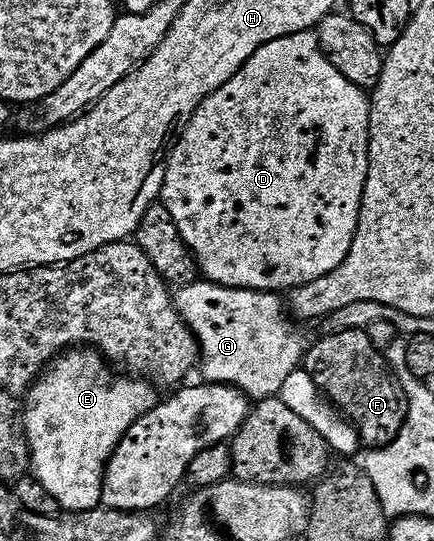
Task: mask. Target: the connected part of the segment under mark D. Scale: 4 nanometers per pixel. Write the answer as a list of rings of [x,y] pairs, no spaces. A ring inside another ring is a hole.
[[[297,32],[294,36],[282,36],[279,40],[261,45],[247,59],[243,69],[224,88],[218,88],[213,95],[203,101],[193,120],[196,128],[187,136],[187,148],[180,150],[179,157],[171,164],[171,172],[169,168],[166,173],[165,200],[167,196],[167,208],[171,211],[168,212],[169,219],[178,226],[181,238],[191,247],[191,252],[195,255],[200,273],[210,283],[219,284],[223,288],[247,288],[252,292],[283,294],[283,291],[286,293],[288,290],[301,287],[302,284],[312,284],[313,281],[330,275],[348,263],[347,255],[353,252],[353,247],[347,242],[347,232],[343,232],[343,236],[327,236],[327,240],[315,240],[315,244],[323,245],[322,248],[318,248],[316,253],[307,251],[307,176],[311,176],[311,172],[327,172],[327,164],[331,164],[331,176],[339,180],[339,192],[343,192],[343,196],[351,196],[351,200],[347,200],[351,208],[355,208],[355,200],[365,200],[365,193],[359,188],[359,184],[367,184],[369,179],[363,173],[363,152],[359,152],[359,156],[351,152],[351,160],[343,160],[343,156],[339,156],[339,172],[335,172],[335,156],[327,156],[327,100],[331,100],[331,96],[343,96],[343,100],[351,100],[351,104],[355,104],[355,112],[359,112],[359,120],[363,120],[363,124],[371,124],[368,93],[356,84],[350,84],[336,70],[333,62],[329,62],[329,58],[323,55],[318,39],[311,32]],[[343,164],[347,164],[347,168],[355,164],[355,172],[347,172]]]

